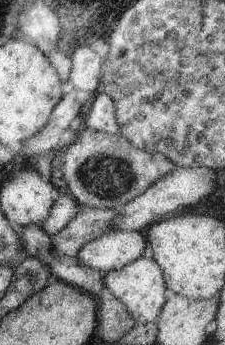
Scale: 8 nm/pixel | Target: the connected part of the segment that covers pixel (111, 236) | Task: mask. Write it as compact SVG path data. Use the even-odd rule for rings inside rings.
M112 229L97 239L87 242L77 254L77 259L88 268L109 273L120 270L148 254L144 233Z

